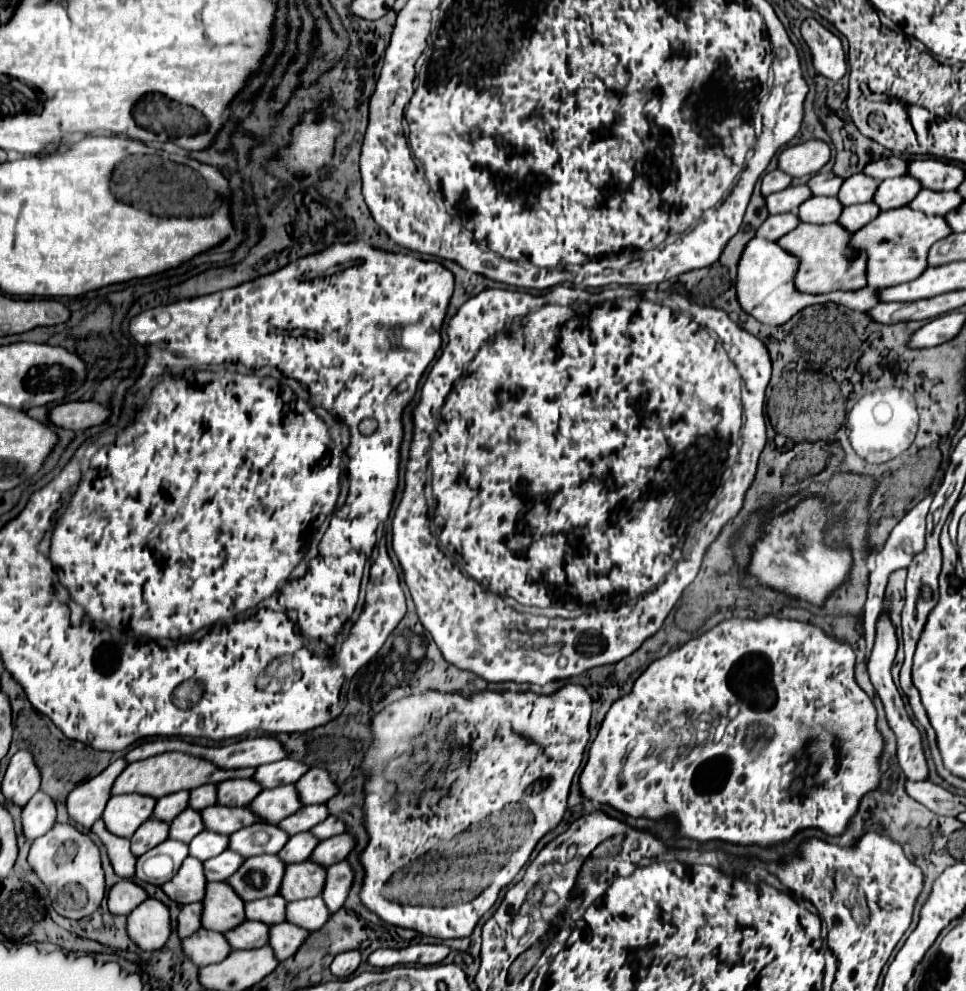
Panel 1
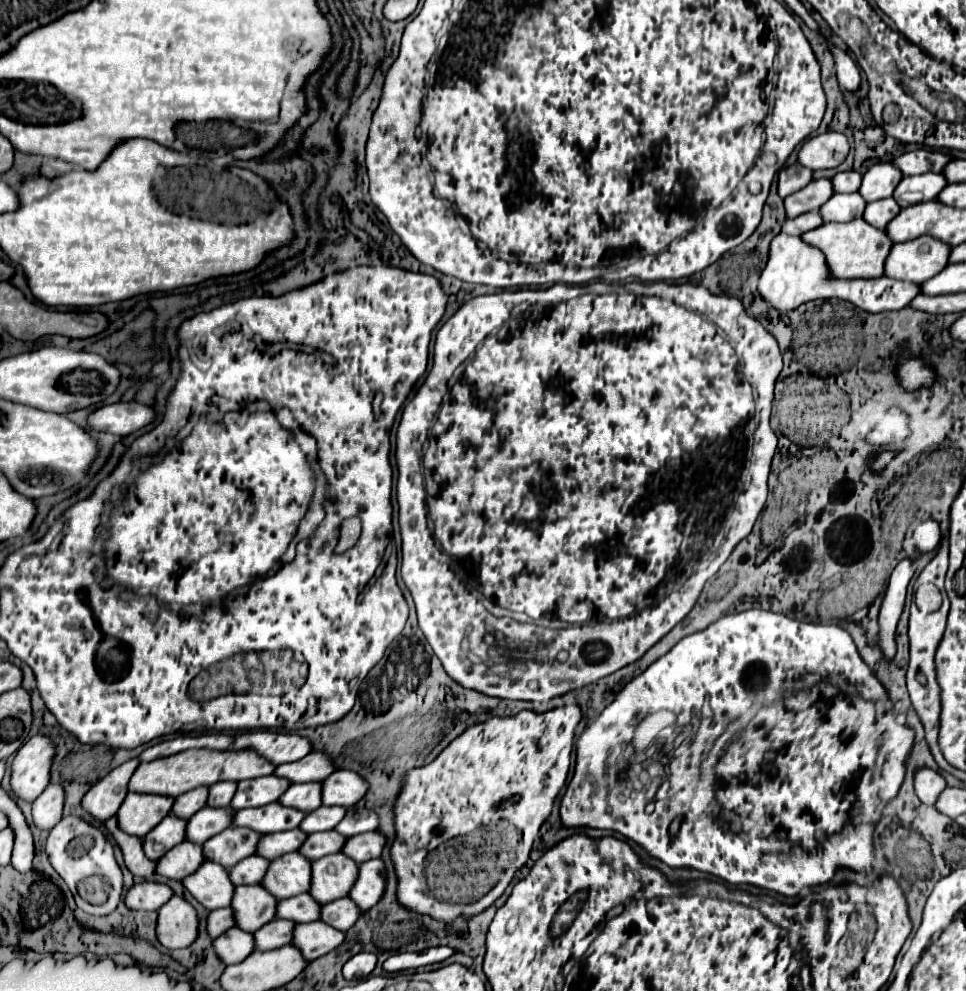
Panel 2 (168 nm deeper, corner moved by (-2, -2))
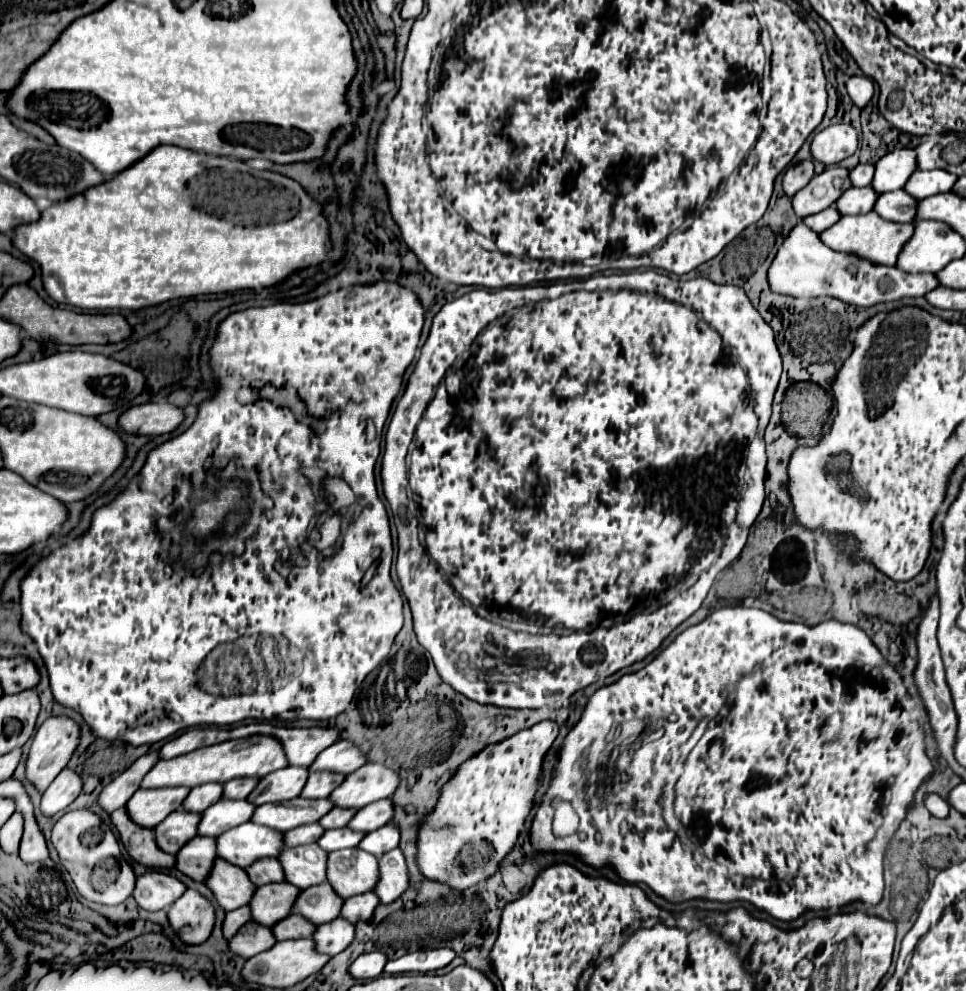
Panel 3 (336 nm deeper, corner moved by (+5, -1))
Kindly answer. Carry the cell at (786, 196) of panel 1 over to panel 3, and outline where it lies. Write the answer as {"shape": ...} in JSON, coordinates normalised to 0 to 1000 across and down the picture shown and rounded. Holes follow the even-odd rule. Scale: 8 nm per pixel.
{"shape":[[[858,169],[850,177],[844,177],[835,189],[821,197],[821,211],[827,221],[837,219],[860,209],[879,189],[883,189],[879,183],[879,171]]]}

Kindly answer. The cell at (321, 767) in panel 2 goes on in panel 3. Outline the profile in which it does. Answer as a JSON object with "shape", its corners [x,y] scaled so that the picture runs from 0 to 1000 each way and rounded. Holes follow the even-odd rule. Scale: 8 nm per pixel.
{"shape":[[[349,748],[330,760],[320,778],[349,778],[361,782],[378,770],[382,770],[382,764],[378,764],[378,760],[374,760],[374,756],[370,756],[363,748]]]}

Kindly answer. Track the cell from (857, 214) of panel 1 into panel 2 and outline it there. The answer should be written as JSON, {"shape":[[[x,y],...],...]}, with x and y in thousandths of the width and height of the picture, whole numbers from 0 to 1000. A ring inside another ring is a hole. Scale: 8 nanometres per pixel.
{"shape":[[[915,200],[915,202],[907,202],[907,204],[896,206],[894,222],[899,222],[903,228],[913,232],[930,214],[932,214],[932,208],[928,206],[928,202],[925,200]]]}

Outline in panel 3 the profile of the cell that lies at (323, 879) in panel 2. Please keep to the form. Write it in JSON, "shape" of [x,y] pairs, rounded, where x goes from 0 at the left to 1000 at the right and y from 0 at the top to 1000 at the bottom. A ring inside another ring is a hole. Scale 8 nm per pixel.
{"shape":[[[353,857],[341,861],[339,887],[351,905],[365,905],[386,899],[390,891],[390,865],[374,857]]]}

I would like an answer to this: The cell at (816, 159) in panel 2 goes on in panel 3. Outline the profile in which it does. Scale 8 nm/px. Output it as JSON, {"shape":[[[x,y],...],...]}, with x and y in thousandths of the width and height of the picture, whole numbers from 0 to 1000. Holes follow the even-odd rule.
{"shape":[[[866,124],[848,132],[840,144],[840,154],[844,162],[854,166],[864,166],[881,158],[889,148],[889,134],[883,126]]]}

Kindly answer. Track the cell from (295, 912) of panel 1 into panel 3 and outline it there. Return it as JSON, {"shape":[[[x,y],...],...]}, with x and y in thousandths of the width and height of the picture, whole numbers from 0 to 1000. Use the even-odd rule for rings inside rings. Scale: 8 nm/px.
{"shape":[[[374,901],[370,905],[357,907],[355,917],[353,917],[353,925],[363,931],[380,929],[380,927],[384,927],[390,913],[392,913],[392,905],[388,901]]]}

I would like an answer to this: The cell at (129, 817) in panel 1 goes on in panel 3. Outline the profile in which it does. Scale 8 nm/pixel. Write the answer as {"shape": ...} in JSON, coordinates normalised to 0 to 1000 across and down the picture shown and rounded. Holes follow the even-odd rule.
{"shape":[[[183,794],[146,796],[134,806],[131,818],[142,832],[158,837],[175,820],[183,818],[187,814],[187,808],[192,808],[194,802],[196,802],[196,794],[194,796],[183,796]]]}

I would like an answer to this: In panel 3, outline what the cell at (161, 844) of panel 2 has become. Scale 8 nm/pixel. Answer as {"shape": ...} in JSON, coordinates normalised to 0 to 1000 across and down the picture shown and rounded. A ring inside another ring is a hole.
{"shape":[[[181,818],[169,830],[165,830],[158,839],[163,845],[163,853],[173,861],[183,861],[187,853],[198,849],[204,843],[204,832],[208,822],[196,818]]]}

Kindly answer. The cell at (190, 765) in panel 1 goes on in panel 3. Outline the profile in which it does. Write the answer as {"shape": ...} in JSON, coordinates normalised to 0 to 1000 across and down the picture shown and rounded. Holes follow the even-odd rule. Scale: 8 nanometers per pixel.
{"shape":[[[260,742],[254,746],[233,748],[218,754],[202,756],[194,762],[181,764],[181,766],[169,766],[165,768],[148,786],[148,796],[158,794],[204,794],[212,790],[233,790],[243,784],[274,784],[287,776],[297,774],[299,768],[295,764],[295,758],[291,756],[291,750],[285,744],[278,742]]]}

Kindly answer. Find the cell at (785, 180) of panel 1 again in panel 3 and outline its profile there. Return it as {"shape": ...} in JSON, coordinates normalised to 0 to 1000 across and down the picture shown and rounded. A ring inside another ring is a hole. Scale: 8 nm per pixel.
{"shape":[[[829,162],[825,166],[819,166],[811,177],[811,191],[817,199],[821,199],[827,191],[835,187],[837,181],[842,181],[842,162]]]}

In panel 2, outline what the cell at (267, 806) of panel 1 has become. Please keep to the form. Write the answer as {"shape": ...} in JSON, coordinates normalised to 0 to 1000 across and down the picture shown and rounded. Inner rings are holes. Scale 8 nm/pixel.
{"shape":[[[319,789],[319,791],[300,791],[300,795],[290,803],[288,807],[292,813],[306,815],[311,819],[323,819],[327,817],[331,807],[331,789]]]}

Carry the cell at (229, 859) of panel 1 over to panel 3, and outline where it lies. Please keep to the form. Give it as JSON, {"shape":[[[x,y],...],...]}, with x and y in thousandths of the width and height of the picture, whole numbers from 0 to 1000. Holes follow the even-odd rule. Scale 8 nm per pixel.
{"shape":[[[268,867],[260,875],[254,877],[256,883],[264,893],[276,893],[276,891],[291,891],[295,889],[295,881],[287,867]]]}

